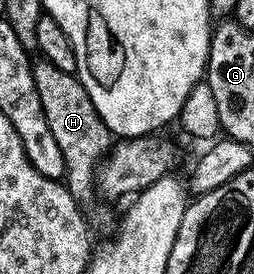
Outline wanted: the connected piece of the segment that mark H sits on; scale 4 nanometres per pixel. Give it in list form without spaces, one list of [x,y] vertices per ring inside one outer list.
[[[43,58],[34,59],[32,66],[35,90],[39,90],[39,102],[43,106],[47,126],[51,126],[51,134],[63,154],[63,183],[78,204],[88,206],[95,197],[97,169],[111,147],[109,127],[103,122],[103,118],[99,118],[99,110],[95,110],[91,94],[87,94],[74,73],[59,70],[59,66],[51,66],[51,62]]]

